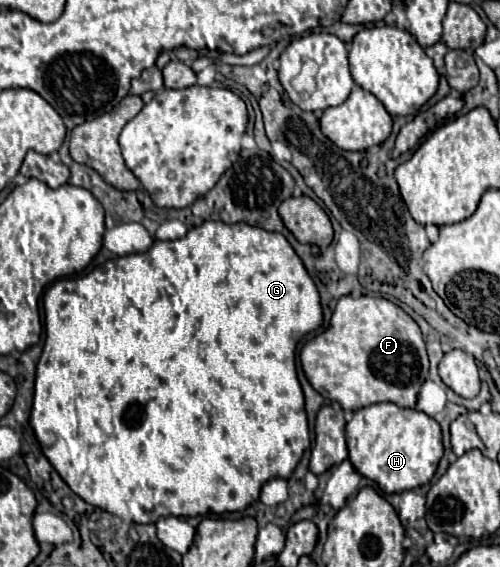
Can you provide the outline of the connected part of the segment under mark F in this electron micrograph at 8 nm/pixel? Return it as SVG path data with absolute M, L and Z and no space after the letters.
M342 296L330 328L302 348L300 362L314 390L352 412L376 402L414 408L430 368L420 326L400 306L370 296Z

